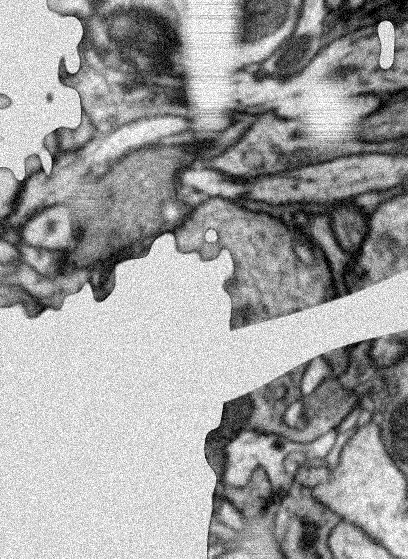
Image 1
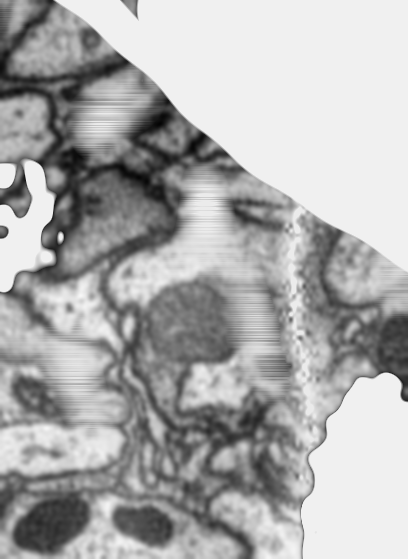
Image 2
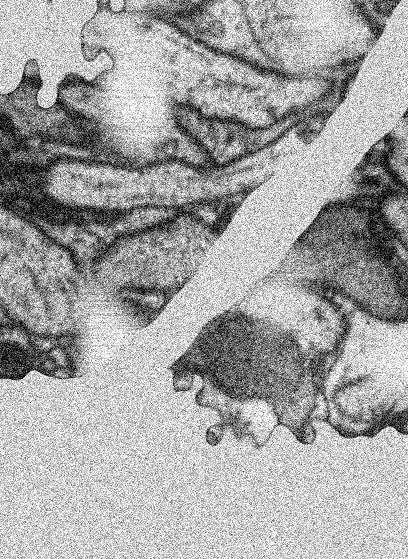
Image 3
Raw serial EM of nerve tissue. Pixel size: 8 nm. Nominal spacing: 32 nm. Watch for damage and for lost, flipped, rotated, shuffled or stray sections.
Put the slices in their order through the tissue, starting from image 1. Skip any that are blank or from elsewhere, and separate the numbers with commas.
1, 2, 3

